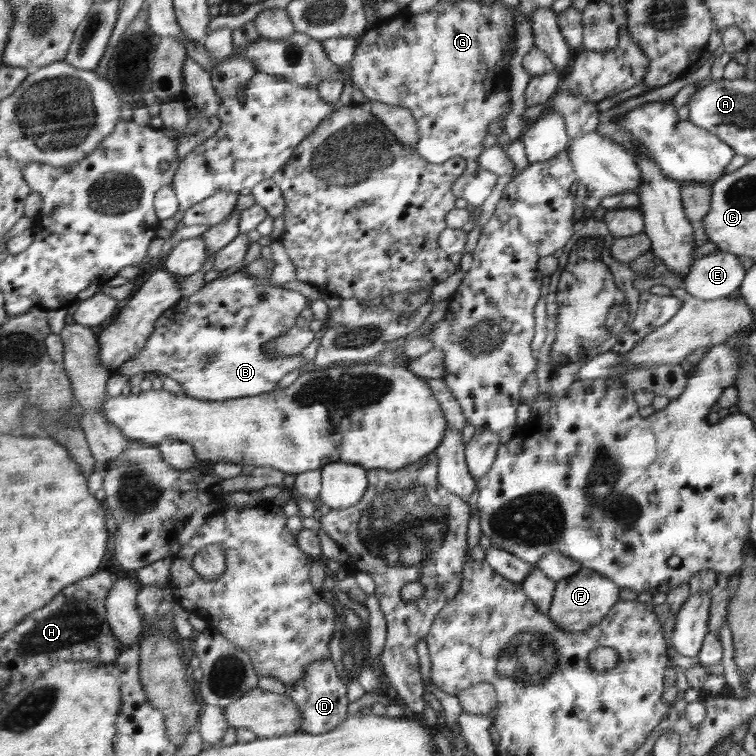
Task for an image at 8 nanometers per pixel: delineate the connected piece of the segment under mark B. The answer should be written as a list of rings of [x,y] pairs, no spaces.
[[[242,270],[226,276],[218,277],[206,286],[180,299],[170,311],[164,312],[156,322],[156,330],[148,340],[146,348],[140,355],[128,360],[118,374],[133,377],[136,374],[153,372],[175,379],[190,396],[200,400],[224,401],[229,399],[243,399],[248,396],[264,395],[274,391],[282,374],[299,369],[302,372],[313,367],[306,364],[300,354],[292,356],[274,356],[262,350],[262,345],[276,339],[284,331],[296,324],[300,312],[309,306],[310,300],[290,289],[284,289],[274,284],[258,284],[252,276],[244,274]]]

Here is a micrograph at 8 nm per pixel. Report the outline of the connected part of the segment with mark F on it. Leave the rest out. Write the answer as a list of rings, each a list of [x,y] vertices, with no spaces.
[[[582,566],[574,575],[556,583],[548,616],[564,631],[586,631],[598,625],[608,611],[620,601],[621,590],[615,581]]]

